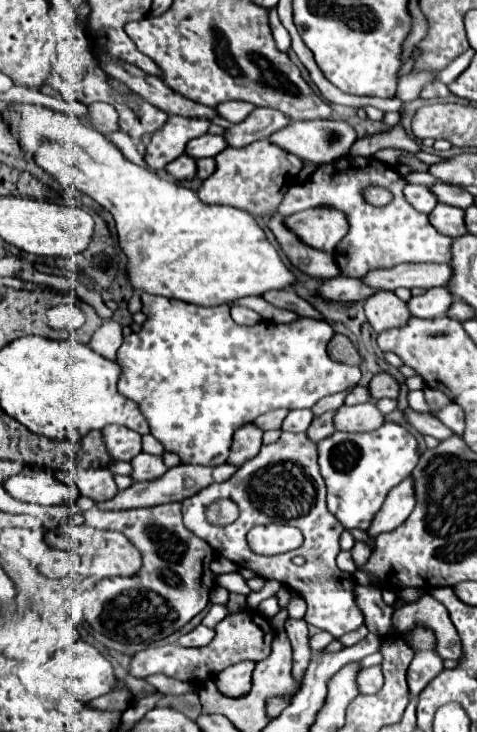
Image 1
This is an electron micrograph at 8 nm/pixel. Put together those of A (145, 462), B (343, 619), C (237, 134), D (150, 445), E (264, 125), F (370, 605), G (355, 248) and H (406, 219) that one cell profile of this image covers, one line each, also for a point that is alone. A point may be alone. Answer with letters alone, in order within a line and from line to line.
A
B
C E
D
F
G H

